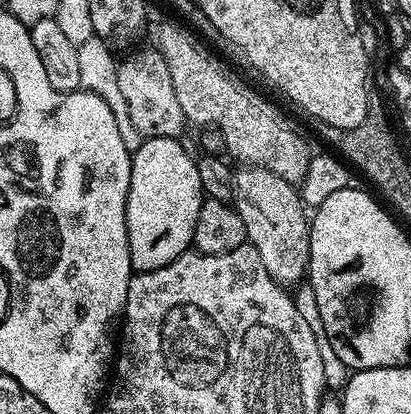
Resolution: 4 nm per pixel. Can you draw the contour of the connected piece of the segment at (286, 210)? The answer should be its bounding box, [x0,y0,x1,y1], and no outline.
[231,166,311,289]

